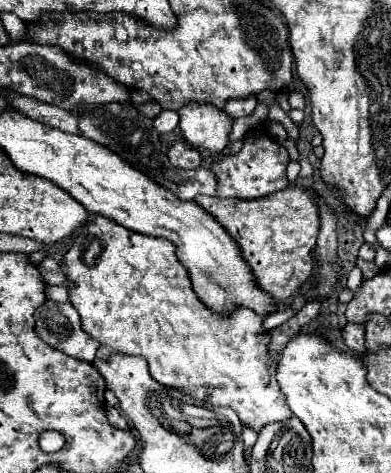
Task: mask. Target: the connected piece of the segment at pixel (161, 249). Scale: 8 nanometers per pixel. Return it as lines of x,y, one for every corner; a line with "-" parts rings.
91,216
87,232
75,238
75,244
65,254
63,264
59,264
55,258
43,258
39,270
51,286
71,288
71,280
75,282
75,288
69,290
69,300
81,316
83,330
101,344
97,358
109,360
113,354
141,356
147,360
153,380
163,386
177,388
195,400
233,408
239,420
257,434
265,424
283,422
293,416
275,380
277,362
271,360
267,350
269,332
263,328
263,320
267,316
255,314
245,306
239,306
229,316
223,316
203,306
193,292
187,268
175,254
173,242
137,234
115,224
113,220
107,220
105,216

